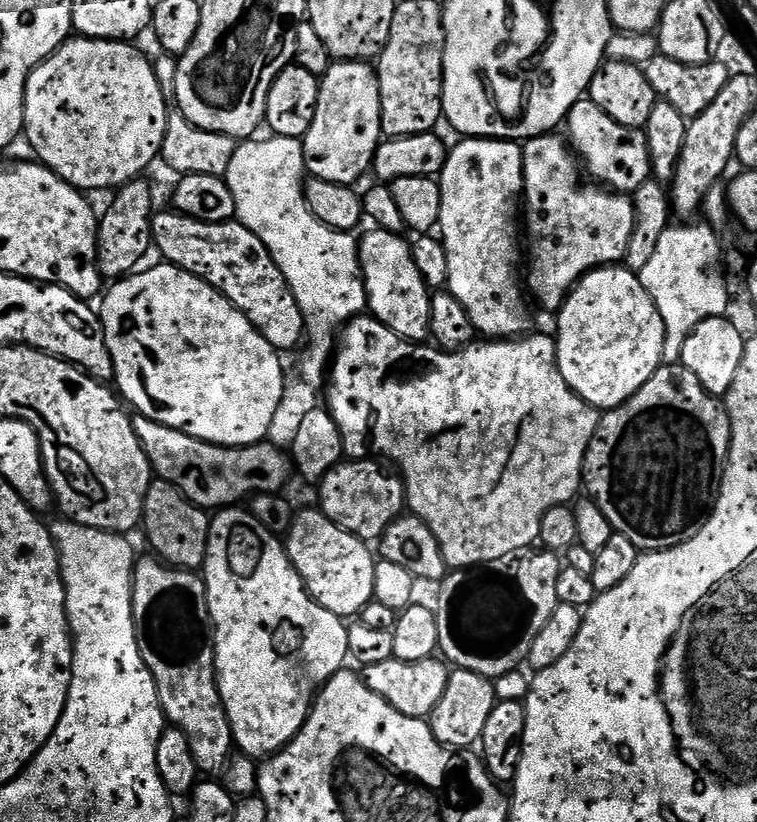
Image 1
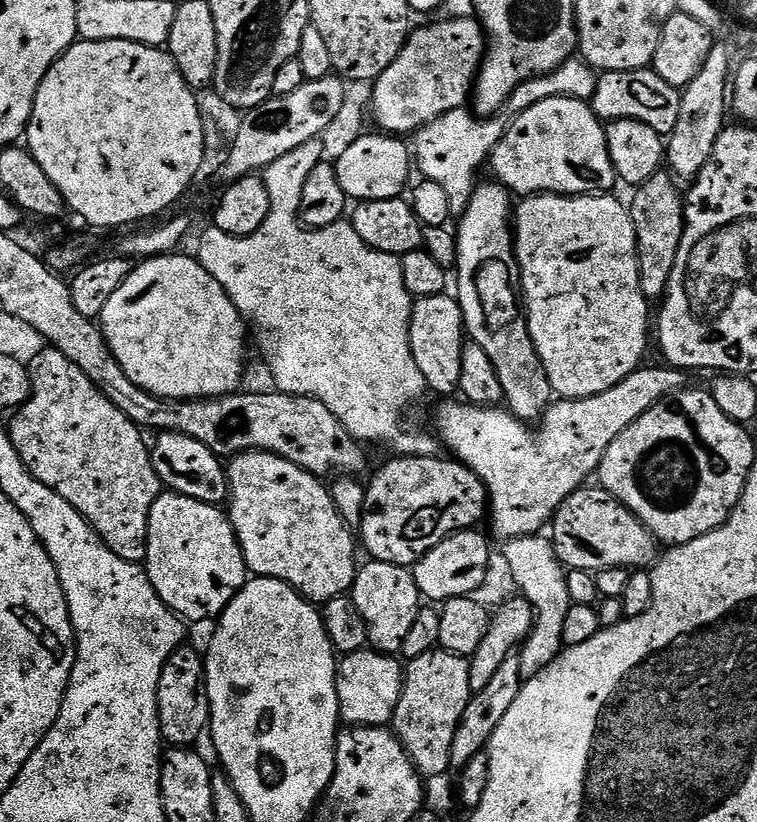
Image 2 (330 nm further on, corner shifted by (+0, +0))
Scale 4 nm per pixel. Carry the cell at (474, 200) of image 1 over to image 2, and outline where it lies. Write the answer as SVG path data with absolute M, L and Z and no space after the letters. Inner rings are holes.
M477 183L463 216L459 217L460 228L455 229L454 295L460 301L471 343L482 346L490 362L494 362L494 370L498 370L507 411L517 420L536 422L553 403L554 393L530 338L528 317L522 307L514 243L514 200L503 184L491 183Z

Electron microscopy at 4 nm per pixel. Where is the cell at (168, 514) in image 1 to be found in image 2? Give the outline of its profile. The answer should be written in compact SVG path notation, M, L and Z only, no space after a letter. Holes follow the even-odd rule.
M171 490L161 491L160 497L150 510L148 523L148 555L146 571L154 590L167 608L185 621L215 621L226 606L240 593L240 587L249 579L250 573L232 522L223 507L198 502Z

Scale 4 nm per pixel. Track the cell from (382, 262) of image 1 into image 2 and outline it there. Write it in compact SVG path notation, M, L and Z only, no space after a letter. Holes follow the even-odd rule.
M455 295L422 296L412 305L412 321L410 322L410 346L414 354L414 362L418 362L418 370L422 370L422 378L426 378L429 389L440 398L448 398L460 386L462 366L464 365L464 346L466 329L464 315L460 309L460 301Z

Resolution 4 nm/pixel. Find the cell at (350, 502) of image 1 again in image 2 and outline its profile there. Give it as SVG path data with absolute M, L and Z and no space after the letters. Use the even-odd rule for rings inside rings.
M396 456L391 458L376 473L372 476L372 481L367 481L364 489L364 513L360 519L360 526L358 529L359 539L362 541L362 548L369 552L369 557L372 560L381 560L387 564L399 564L401 566L415 565L416 561L425 556L427 552L434 546L441 544L448 536L453 536L455 532L462 532L465 530L472 530L477 527L476 524L480 519L485 519L486 513L489 511L488 506L488 491L486 486L478 478L478 474L471 472L466 465L461 464L455 458L441 458L440 456Z

